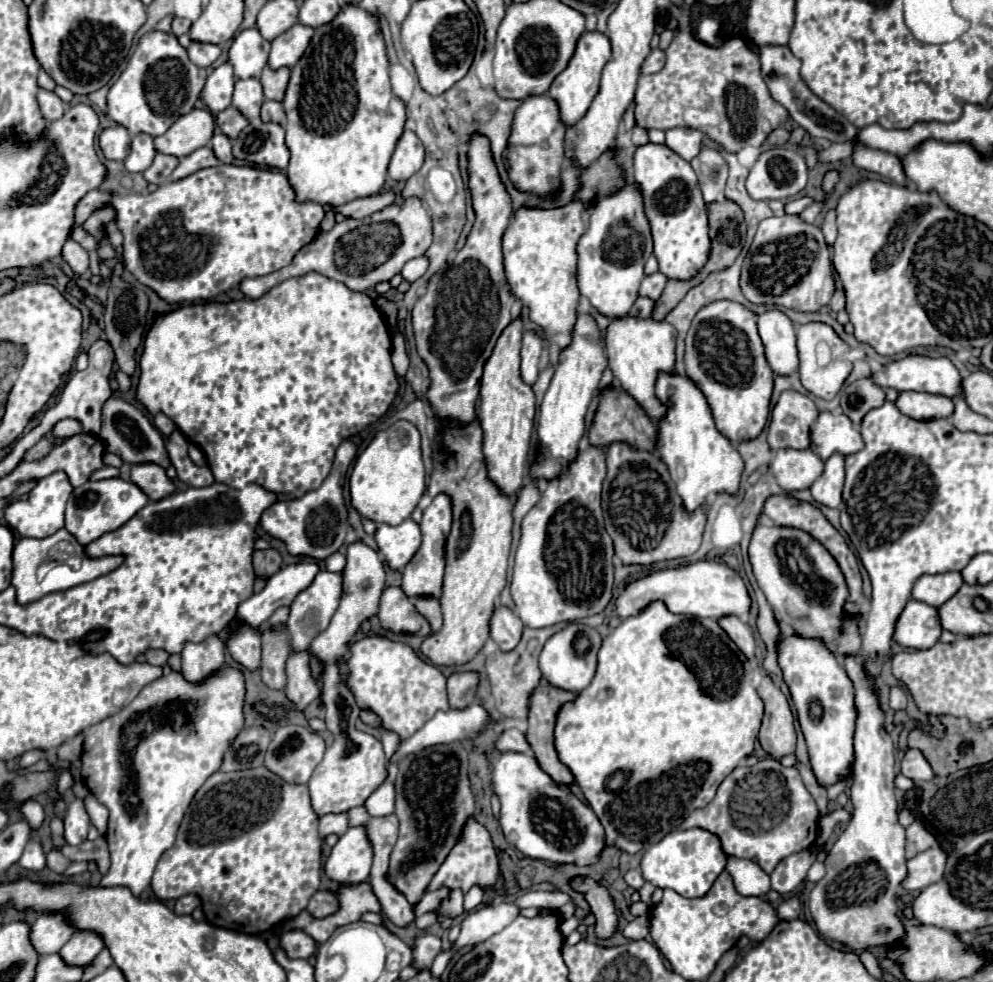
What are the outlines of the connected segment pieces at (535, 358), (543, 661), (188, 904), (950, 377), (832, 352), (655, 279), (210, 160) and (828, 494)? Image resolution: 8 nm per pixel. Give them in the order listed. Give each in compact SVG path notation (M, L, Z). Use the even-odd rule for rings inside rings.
M525 332L521 346L521 380L529 386L533 386L539 376L541 354L543 354L543 340L535 332Z
M579 622L569 624L561 632L553 634L551 640L547 640L547 644L543 646L541 656L539 656L541 678L553 688L561 688L561 690L569 690L569 692L579 694L583 688L589 686L589 682L595 676L597 652L601 648L601 642L603 640L595 628L579 624Z
M189 894L189 896L183 896L175 902L175 912L177 914L191 914L199 904L201 904L201 900L195 894Z
M905 356L903 360L887 364L881 372L873 374L875 384L883 388L895 388L899 392L903 390L915 390L915 392L927 392L927 394L941 394L947 398L963 396L961 388L961 374L953 366L949 358L927 358L927 356Z
M809 322L797 328L797 348L799 348L799 360L801 360L801 366L799 366L801 384L813 396L819 396L823 400L833 400L853 368L851 362L847 360L849 346L835 334L831 326Z
M661 272L645 276L641 282L641 288L639 288L639 296L647 296L651 300L657 300L665 288L665 282L667 282L667 278Z
M203 146L199 150L195 150L193 154L185 156L179 160L177 168L173 170L171 174L171 180L181 180L181 178L187 178L189 174L201 170L201 168L209 168L209 166L217 166L219 160L215 160L215 154L211 152L209 146Z
M835 454L825 462L825 472L811 486L811 496L815 498L815 502L825 504L829 508L837 508L841 504L843 476L845 476L845 458Z

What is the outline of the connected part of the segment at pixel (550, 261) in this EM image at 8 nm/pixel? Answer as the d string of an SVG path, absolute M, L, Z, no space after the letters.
M579 200L553 210L533 210L533 208L519 208L511 224L503 236L503 256L505 256L505 276L509 290L515 298L529 308L529 318L537 326L541 326L545 342L553 344L559 352L571 344L573 326L577 320L577 306L579 306L579 288L575 284L575 268L577 268L577 242L585 232L583 222L583 204Z

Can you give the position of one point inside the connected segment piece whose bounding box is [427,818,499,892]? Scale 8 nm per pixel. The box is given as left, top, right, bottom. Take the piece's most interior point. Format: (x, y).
(473, 861)

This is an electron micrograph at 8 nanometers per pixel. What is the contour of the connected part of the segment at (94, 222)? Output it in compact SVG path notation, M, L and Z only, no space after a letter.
M101 208L99 212L95 212L95 216L91 216L91 220L85 222L85 230L91 232L95 238L101 238L105 234L105 228L109 224L113 224L115 220L115 210L113 208Z

